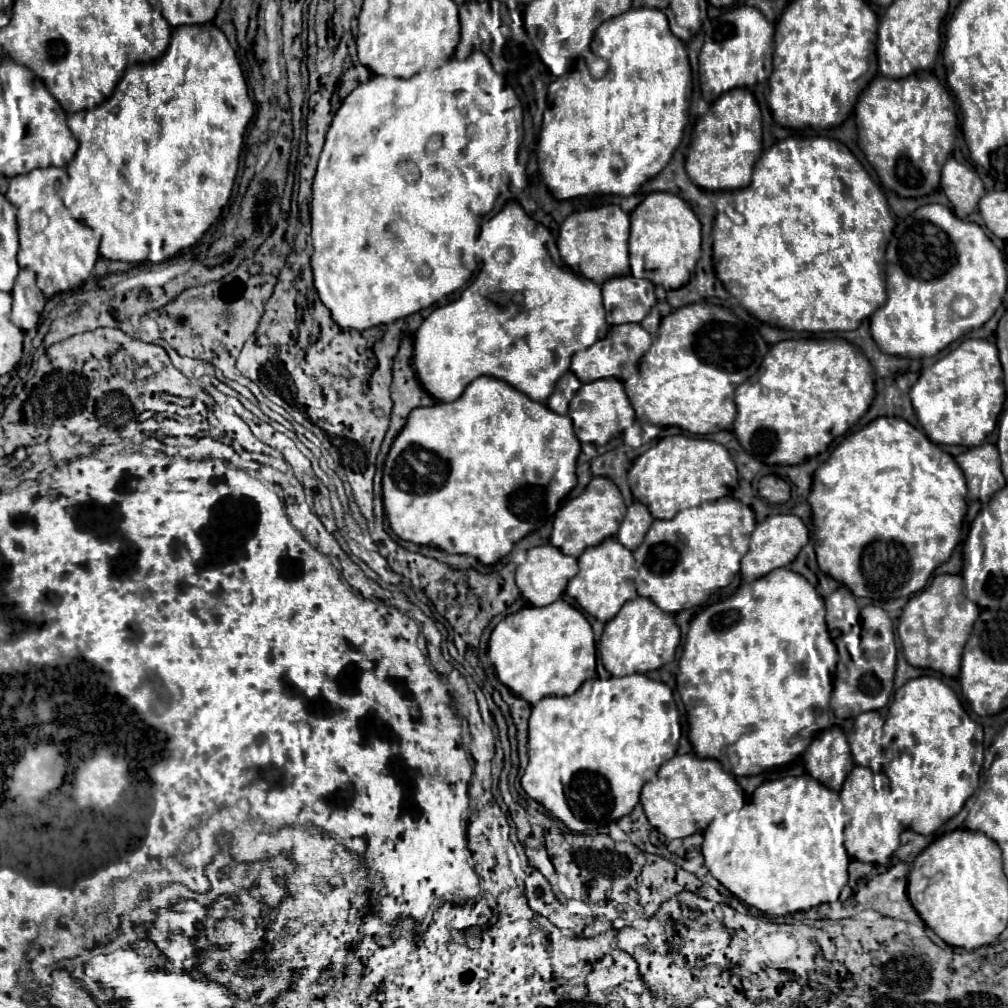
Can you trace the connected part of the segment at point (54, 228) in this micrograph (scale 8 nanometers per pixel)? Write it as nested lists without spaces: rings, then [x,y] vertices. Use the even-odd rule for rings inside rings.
[[[64,167],[38,168],[26,175],[10,179],[10,187],[6,191],[8,201],[12,201],[12,205],[18,209],[16,211],[20,235],[18,265],[32,269],[36,273],[38,287],[46,297],[80,287],[92,273],[96,259],[102,257],[100,255],[102,231],[88,229],[88,225],[76,221],[70,213],[74,194],[69,193],[67,178],[68,174]]]

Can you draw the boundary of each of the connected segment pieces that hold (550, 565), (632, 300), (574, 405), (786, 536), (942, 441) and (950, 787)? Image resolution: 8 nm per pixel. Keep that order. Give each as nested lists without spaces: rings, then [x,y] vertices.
[[[540,545],[540,547],[532,547],[526,553],[526,561],[522,565],[518,565],[516,569],[516,585],[522,593],[524,599],[528,599],[534,607],[546,607],[550,603],[554,603],[556,599],[562,597],[568,581],[578,573],[578,561],[576,557],[568,557],[564,553],[560,553],[560,549],[552,547],[552,545]]]
[[[612,277],[602,285],[606,321],[610,325],[640,323],[656,305],[654,285],[648,279]]]
[[[600,379],[600,381],[586,383],[578,389],[576,397],[570,401],[568,417],[572,419],[574,433],[582,443],[604,445],[634,423],[634,409],[618,379]]]
[[[770,515],[770,517],[766,517],[762,523],[756,525],[756,529],[750,535],[750,549],[742,557],[742,569],[740,569],[742,581],[752,583],[752,581],[764,577],[766,573],[770,573],[772,569],[790,565],[806,543],[808,543],[808,529],[800,517],[796,517],[796,515]]]
[[[964,339],[956,349],[952,349],[948,355],[944,355],[920,373],[920,379],[910,389],[910,399],[918,415],[918,421],[930,441],[938,445],[980,445],[984,437],[992,433],[992,429],[996,427],[998,415],[1004,405],[1004,375],[996,345],[988,339]]]
[[[922,675],[910,679],[896,691],[884,723],[882,745],[886,757],[884,773],[890,779],[890,789],[898,803],[898,819],[904,827],[922,835],[930,835],[964,807],[964,803],[979,785],[980,765],[984,761],[983,738],[982,725],[970,719],[956,693],[938,677]]]

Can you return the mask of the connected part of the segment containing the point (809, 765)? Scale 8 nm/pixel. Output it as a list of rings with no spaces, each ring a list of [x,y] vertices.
[[[832,727],[820,733],[804,753],[806,772],[828,789],[840,791],[854,761],[842,729]]]

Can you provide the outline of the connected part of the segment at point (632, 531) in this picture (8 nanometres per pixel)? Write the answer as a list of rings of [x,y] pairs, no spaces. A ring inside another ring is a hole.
[[[634,501],[628,507],[628,513],[626,513],[626,517],[624,517],[622,525],[620,525],[620,531],[616,535],[618,541],[624,547],[628,547],[630,551],[634,551],[642,543],[642,539],[644,539],[646,531],[650,529],[652,521],[654,521],[654,517],[650,515],[648,507],[638,503],[638,501]]]

